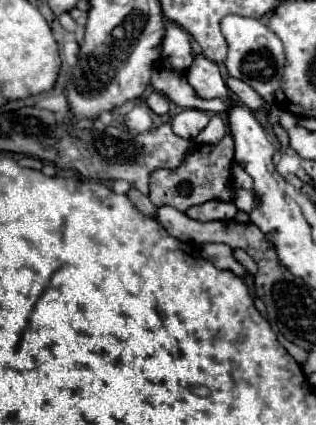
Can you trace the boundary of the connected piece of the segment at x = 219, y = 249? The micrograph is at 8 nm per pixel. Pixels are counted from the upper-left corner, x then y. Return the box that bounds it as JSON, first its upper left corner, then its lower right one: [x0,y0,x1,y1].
[202,244,246,276]

